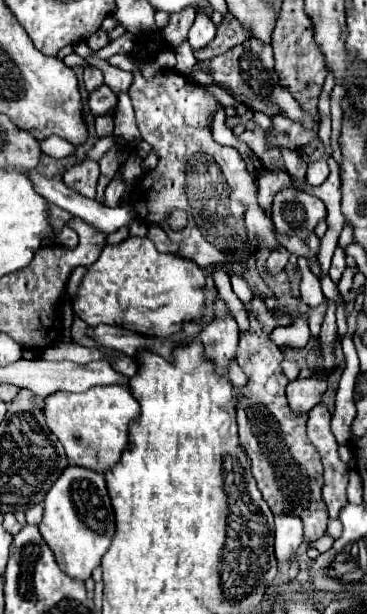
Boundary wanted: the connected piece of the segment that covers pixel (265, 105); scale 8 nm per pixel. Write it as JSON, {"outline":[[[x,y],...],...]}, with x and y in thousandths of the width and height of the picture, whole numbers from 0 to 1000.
{"outline":[[[678,62],[662,72],[619,81],[613,88],[575,94],[564,101],[564,107],[575,111],[575,124],[586,127],[591,137],[624,140],[640,153],[678,163],[678,169],[695,179],[711,179],[728,189],[749,189],[755,182],[771,182],[777,189],[787,189],[793,195],[815,195],[837,208],[853,205],[853,192],[815,176],[809,163],[787,153],[787,147],[766,143],[749,107],[744,107],[744,81],[738,81],[733,72],[722,72],[722,68],[700,65],[700,62]]]}

